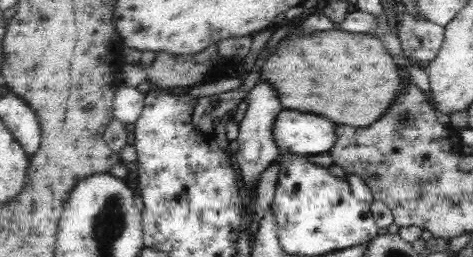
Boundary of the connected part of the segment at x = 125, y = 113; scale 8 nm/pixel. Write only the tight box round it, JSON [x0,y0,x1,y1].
[112,86,146,124]

